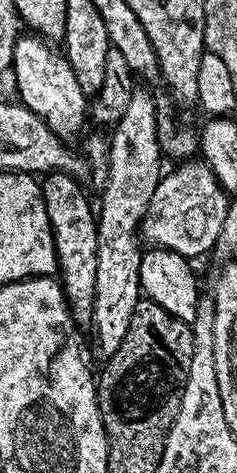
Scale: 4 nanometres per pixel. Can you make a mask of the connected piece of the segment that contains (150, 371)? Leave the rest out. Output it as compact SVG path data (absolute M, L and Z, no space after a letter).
M141 299L138 307L134 307L134 319L130 319L130 331L126 331L126 339L122 339L122 347L107 358L105 367L98 373L96 386L96 402L100 405L100 414L106 435L112 433L111 445L116 441L163 441L166 443L172 424L182 403L182 395L186 387L186 375L190 371L190 359L194 355L194 335L189 322L180 321L170 315L158 303Z

